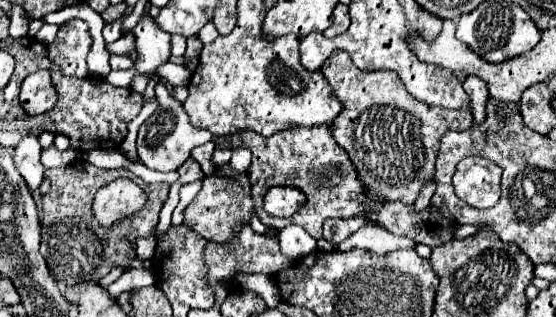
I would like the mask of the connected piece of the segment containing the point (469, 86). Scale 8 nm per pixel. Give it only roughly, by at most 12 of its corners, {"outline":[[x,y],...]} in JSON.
{"outline":[[471,75],[463,89],[471,97],[473,127],[479,127],[487,113],[489,91],[483,79]]}

